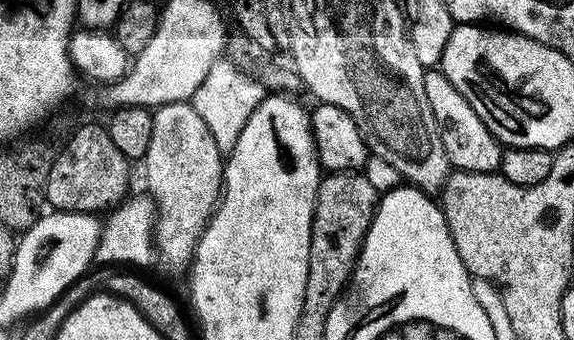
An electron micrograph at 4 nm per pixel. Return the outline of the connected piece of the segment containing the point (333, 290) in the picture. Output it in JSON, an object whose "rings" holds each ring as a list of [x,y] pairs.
{"rings":[[[333,171],[324,174],[315,194],[315,216],[311,222],[311,252],[307,274],[307,295],[303,298],[303,315],[309,317],[315,307],[330,304],[346,288],[355,260],[363,248],[369,225],[375,216],[377,191],[359,171]]]}

